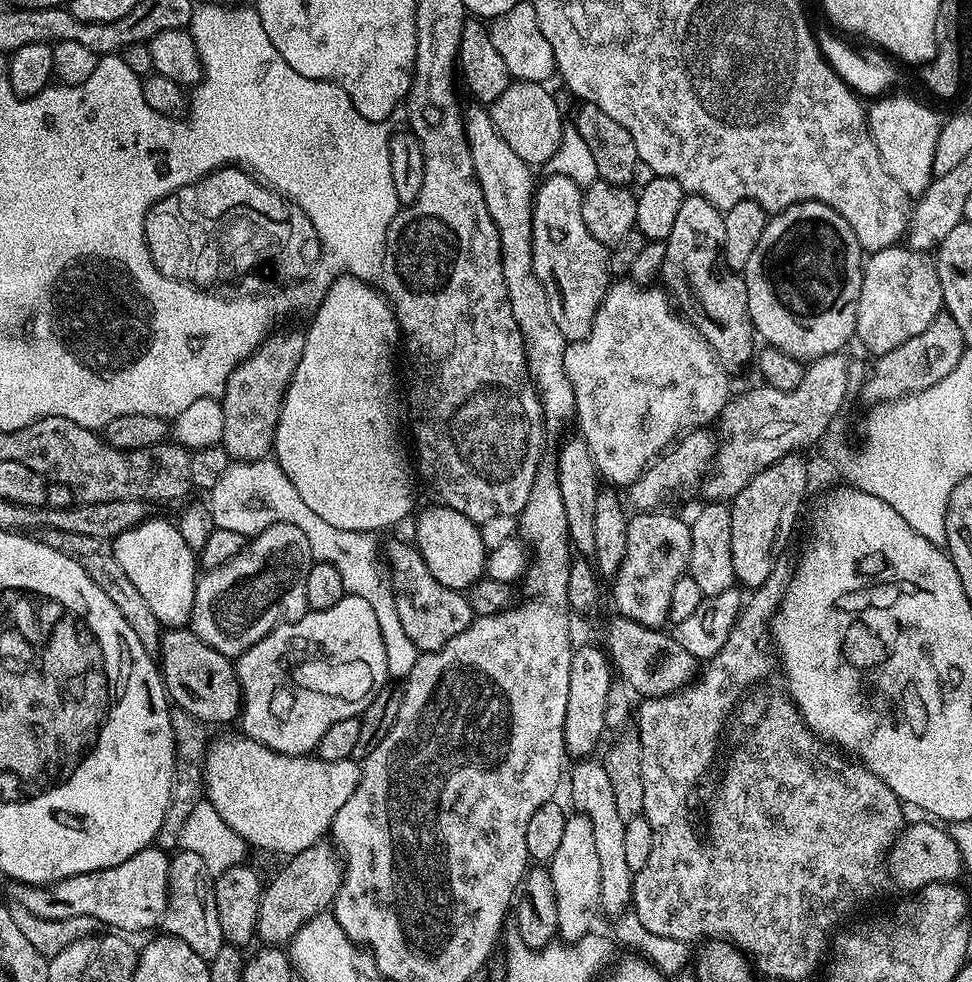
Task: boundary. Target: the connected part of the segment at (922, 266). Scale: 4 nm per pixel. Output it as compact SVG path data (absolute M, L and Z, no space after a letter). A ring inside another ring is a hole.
M907 246L883 248L871 253L864 262L862 290L856 298L854 336L855 339L860 339L860 344L866 351L872 352L873 357L878 357L898 350L898 346L902 346L902 342L910 342L910 338L922 334L922 330L926 330L926 326L930 326L930 322L934 322L934 318L943 308L942 286L938 282L935 259L927 252L915 252Z

